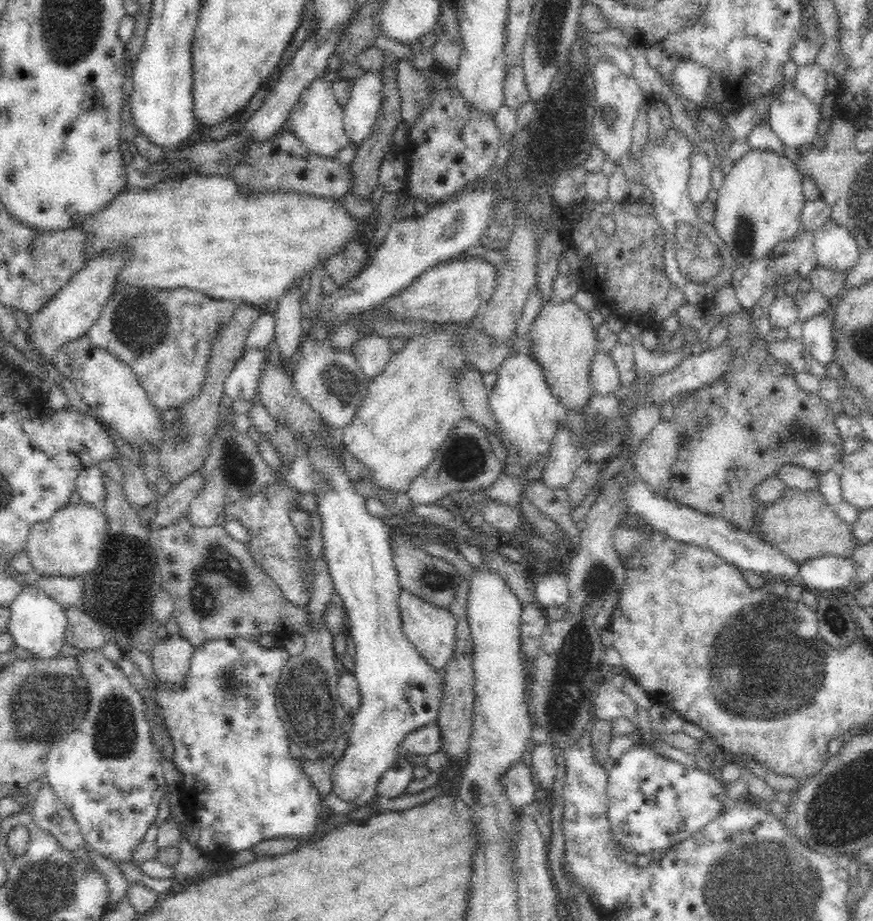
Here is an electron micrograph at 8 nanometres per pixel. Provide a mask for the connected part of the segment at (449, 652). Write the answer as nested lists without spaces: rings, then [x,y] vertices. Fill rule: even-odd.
[[[402,590],[400,594],[400,614],[404,618],[404,632],[408,634],[410,642],[416,646],[418,654],[428,662],[430,668],[434,670],[446,670],[450,662],[456,658],[456,626],[458,626],[458,616],[446,608],[438,608],[434,604],[428,604],[424,600],[418,600],[410,592]]]

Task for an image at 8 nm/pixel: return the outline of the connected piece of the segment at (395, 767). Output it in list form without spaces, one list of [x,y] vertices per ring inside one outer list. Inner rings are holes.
[[[394,754],[392,764],[376,780],[376,794],[388,800],[402,798],[402,790],[410,780],[414,780],[414,764],[404,754]]]

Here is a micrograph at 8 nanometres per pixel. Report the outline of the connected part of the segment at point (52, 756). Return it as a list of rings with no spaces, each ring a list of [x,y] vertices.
[[[84,650],[78,656],[78,662],[82,666],[84,676],[92,684],[90,708],[82,726],[70,732],[48,752],[46,782],[52,784],[56,796],[74,814],[86,844],[90,844],[104,858],[112,858],[116,862],[130,862],[134,858],[134,850],[144,842],[150,822],[156,820],[160,802],[164,798],[166,780],[162,774],[160,754],[154,746],[152,728],[144,714],[142,694],[132,690],[132,684],[124,678],[122,670],[112,660],[108,660],[100,650]]]

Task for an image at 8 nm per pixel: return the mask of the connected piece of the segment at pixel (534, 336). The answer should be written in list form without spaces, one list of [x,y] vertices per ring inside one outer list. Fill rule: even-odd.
[[[550,298],[546,304],[542,304],[526,336],[528,336],[526,354],[532,362],[538,364],[538,370],[550,384],[550,388],[558,392],[560,404],[564,404],[564,408],[580,406],[586,400],[588,392],[592,390],[588,382],[588,366],[600,344],[598,334],[590,320],[590,312],[584,312],[580,306],[576,306],[574,298],[572,300]]]

